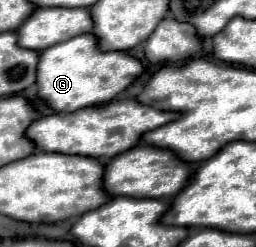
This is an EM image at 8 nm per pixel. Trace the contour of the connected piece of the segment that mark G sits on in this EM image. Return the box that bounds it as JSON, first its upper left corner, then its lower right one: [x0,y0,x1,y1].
[35,34,143,114]

